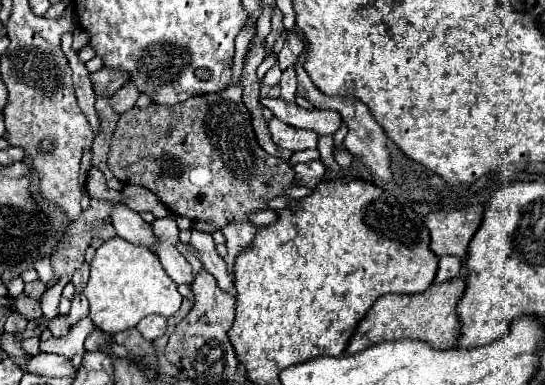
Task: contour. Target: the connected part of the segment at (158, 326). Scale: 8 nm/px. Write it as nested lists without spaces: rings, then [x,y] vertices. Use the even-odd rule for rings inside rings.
[[[148,315],[138,323],[136,329],[144,335],[144,339],[154,341],[166,333],[166,319],[162,315]]]

